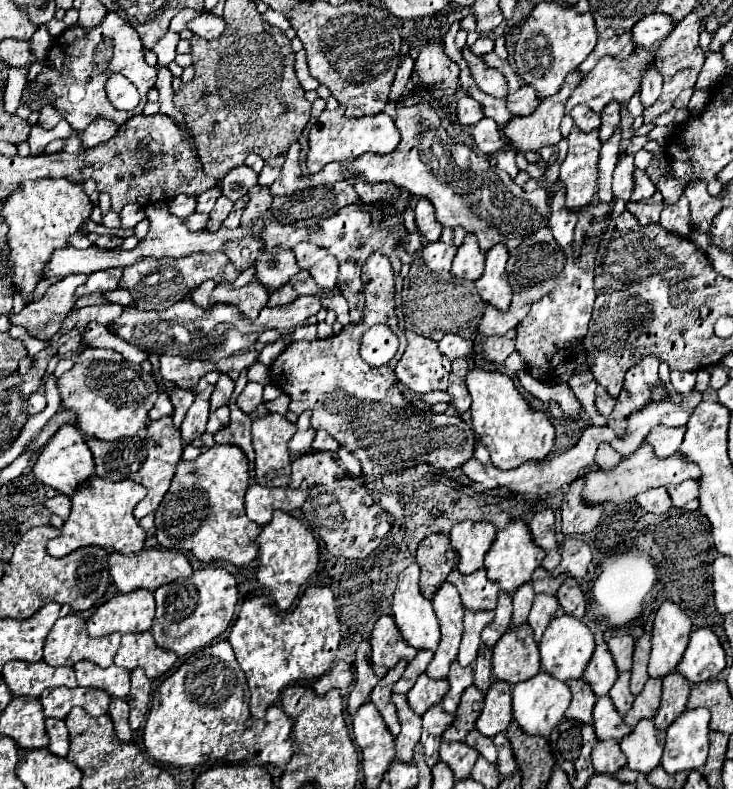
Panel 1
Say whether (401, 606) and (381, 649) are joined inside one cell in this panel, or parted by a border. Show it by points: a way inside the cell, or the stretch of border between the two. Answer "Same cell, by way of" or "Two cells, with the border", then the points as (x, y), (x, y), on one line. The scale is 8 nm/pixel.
Two cells, with the border (391, 614), (394, 616), (396, 625), (402, 632), (402, 637), (404, 637), (406, 643), (409, 643), (418, 650)

